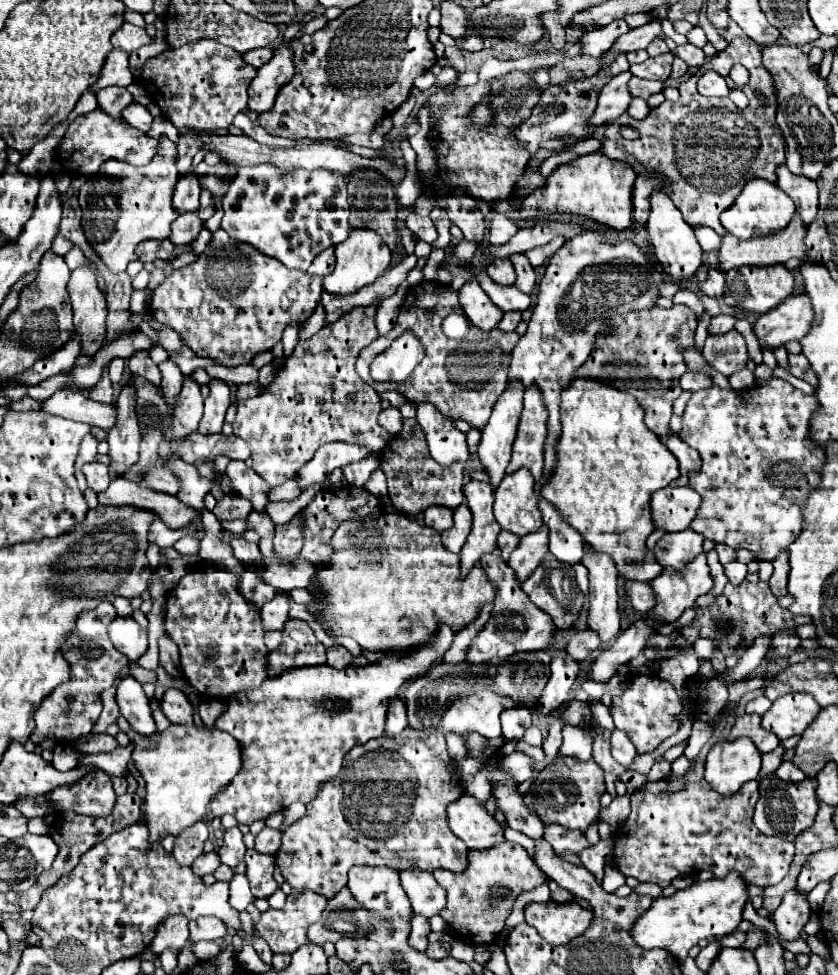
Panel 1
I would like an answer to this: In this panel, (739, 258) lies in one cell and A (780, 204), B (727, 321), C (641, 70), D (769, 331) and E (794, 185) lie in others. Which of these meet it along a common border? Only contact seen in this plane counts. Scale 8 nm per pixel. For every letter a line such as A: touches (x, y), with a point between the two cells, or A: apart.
A: touches (761, 235)
B: apart
C: apart
D: apart
E: touches (801, 219)

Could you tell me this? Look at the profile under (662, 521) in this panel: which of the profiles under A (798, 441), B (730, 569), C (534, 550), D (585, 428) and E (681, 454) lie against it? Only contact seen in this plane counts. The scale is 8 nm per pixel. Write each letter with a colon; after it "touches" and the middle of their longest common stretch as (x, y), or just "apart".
A: touches (699, 505)
B: apart
C: apart
D: touches (651, 505)
E: touches (680, 485)

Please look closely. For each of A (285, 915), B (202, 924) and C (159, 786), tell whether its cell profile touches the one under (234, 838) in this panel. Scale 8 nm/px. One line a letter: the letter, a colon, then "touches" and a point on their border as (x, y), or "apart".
A: apart
B: apart
C: apart

